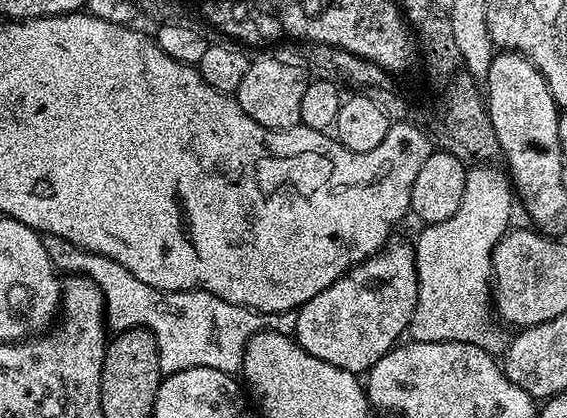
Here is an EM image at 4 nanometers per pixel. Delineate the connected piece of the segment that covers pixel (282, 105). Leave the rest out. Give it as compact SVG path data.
M265 55L262 59L254 58L250 62L235 98L243 113L251 117L251 121L263 125L268 131L286 131L301 126L299 109L309 82L311 75L308 75L299 64L292 63L289 59L280 59L277 55Z

